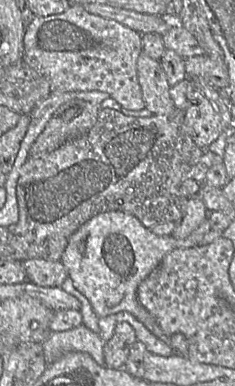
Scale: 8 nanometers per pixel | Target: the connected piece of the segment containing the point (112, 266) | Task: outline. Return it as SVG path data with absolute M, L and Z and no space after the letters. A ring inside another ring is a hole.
M118 210L108 211L95 215L71 235L60 261L75 288L87 297L98 317L129 312L169 345L170 336L162 331L156 318L138 301L137 288L169 252L201 246L203 236L196 235L196 231L183 239L172 235L158 236L133 215Z

